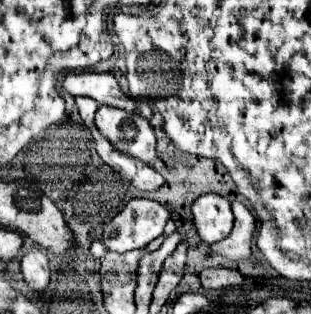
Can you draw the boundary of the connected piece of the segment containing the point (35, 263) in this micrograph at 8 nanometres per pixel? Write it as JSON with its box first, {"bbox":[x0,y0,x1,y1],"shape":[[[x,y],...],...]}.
{"bbox":[20,249,50,291],"shape":[[[30,249],[22,255],[22,263],[20,263],[22,275],[26,279],[26,283],[34,289],[34,291],[42,291],[48,285],[48,277],[50,277],[50,269],[48,269],[48,259],[44,255],[44,251],[40,249]]]}

